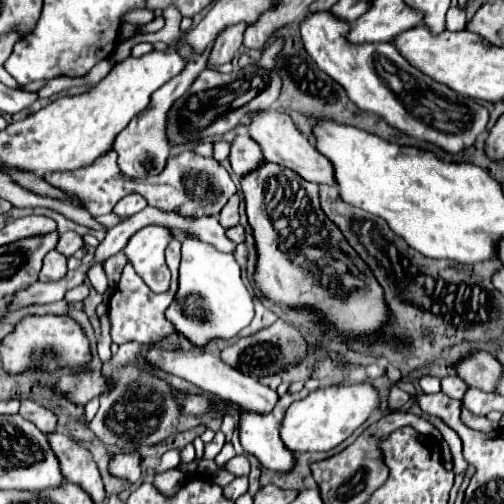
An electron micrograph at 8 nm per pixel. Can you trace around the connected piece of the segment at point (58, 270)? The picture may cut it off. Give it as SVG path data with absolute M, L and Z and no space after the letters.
M50 251L44 257L44 265L40 271L40 281L58 281L66 275L66 257L58 251Z

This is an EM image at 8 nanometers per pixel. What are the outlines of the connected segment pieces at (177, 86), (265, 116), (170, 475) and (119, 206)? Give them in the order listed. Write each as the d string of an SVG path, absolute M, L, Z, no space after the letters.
M168 5L168 7L164 9L164 19L166 19L164 29L160 29L160 31L156 31L156 33L142 33L142 35L136 35L136 37L128 39L128 41L120 41L120 43L116 45L116 49L114 49L114 53L112 53L112 59L118 63L118 61L122 61L122 59L126 59L126 57L130 55L130 51L132 51L134 45L138 45L138 43L158 43L158 41L160 41L160 43L178 47L178 53L186 59L184 71L182 71L178 77L170 79L166 85L162 85L156 93L152 93L150 105L148 105L142 113L138 113L138 117L134 117L134 119L128 123L128 127L126 127L126 129L116 137L116 141L114 141L114 151L118 153L118 165L120 165L122 173L124 173L126 177L134 177L134 179L148 177L148 175L158 175L158 173L162 173L162 169L166 167L166 159L168 159L168 155L170 155L170 141L168 141L168 137L166 137L166 119L168 119L168 111L170 111L172 103L174 103L176 99L180 99L180 97L188 91L188 87L196 81L198 73L206 69L208 55L210 55L210 49L212 49L212 47L208 47L204 53L192 53L192 47L182 41L182 31L180 31L180 19L182 19L182 15L180 15L180 11L176 9L176 5Z
M256 111L256 113L250 113L250 121L246 123L246 129L248 129L250 137L260 145L262 155L264 155L266 161L288 167L288 169L296 171L298 175L302 175L306 181L336 185L334 169L330 167L330 161L326 161L326 157L322 157L314 149L314 145L294 127L290 115L286 115L284 111L260 111L260 113Z
M177 469L168 470L154 477L154 485L158 485L158 489L162 489L168 495L174 495L182 487L182 481L184 481L183 474Z
M132 193L132 195L126 195L122 201L116 203L114 213L116 213L118 217L122 217L122 219L128 219L128 217L136 215L138 211L142 211L144 207L146 207L146 199Z

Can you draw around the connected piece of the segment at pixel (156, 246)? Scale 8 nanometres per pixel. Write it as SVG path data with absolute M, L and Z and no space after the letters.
M150 225L134 233L122 249L128 263L154 293L164 293L170 287L170 269L164 263L164 249L170 239L172 237L166 227Z

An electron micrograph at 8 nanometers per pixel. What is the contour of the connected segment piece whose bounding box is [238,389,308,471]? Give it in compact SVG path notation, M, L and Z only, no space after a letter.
M302 389L298 393L286 393L278 399L278 403L274 405L274 409L270 413L254 413L248 409L240 409L238 411L238 431L240 431L240 443L244 447L246 453L256 455L258 461L272 469L272 471L286 471L290 469L290 465L294 465L294 455L282 445L282 439L278 437L278 421L282 421L282 413L286 413L286 409L298 401L304 399L308 395L308 389Z

